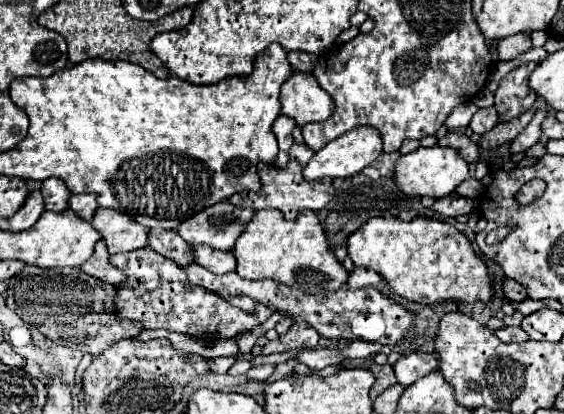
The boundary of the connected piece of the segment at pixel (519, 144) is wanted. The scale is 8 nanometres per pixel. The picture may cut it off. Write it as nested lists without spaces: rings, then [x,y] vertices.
[[[539,109],[539,111],[533,115],[533,119],[531,119],[531,123],[525,127],[525,131],[511,141],[511,153],[523,153],[523,151],[527,151],[531,145],[535,145],[535,143],[541,139],[541,123],[543,123],[545,115],[547,115],[545,109]]]

